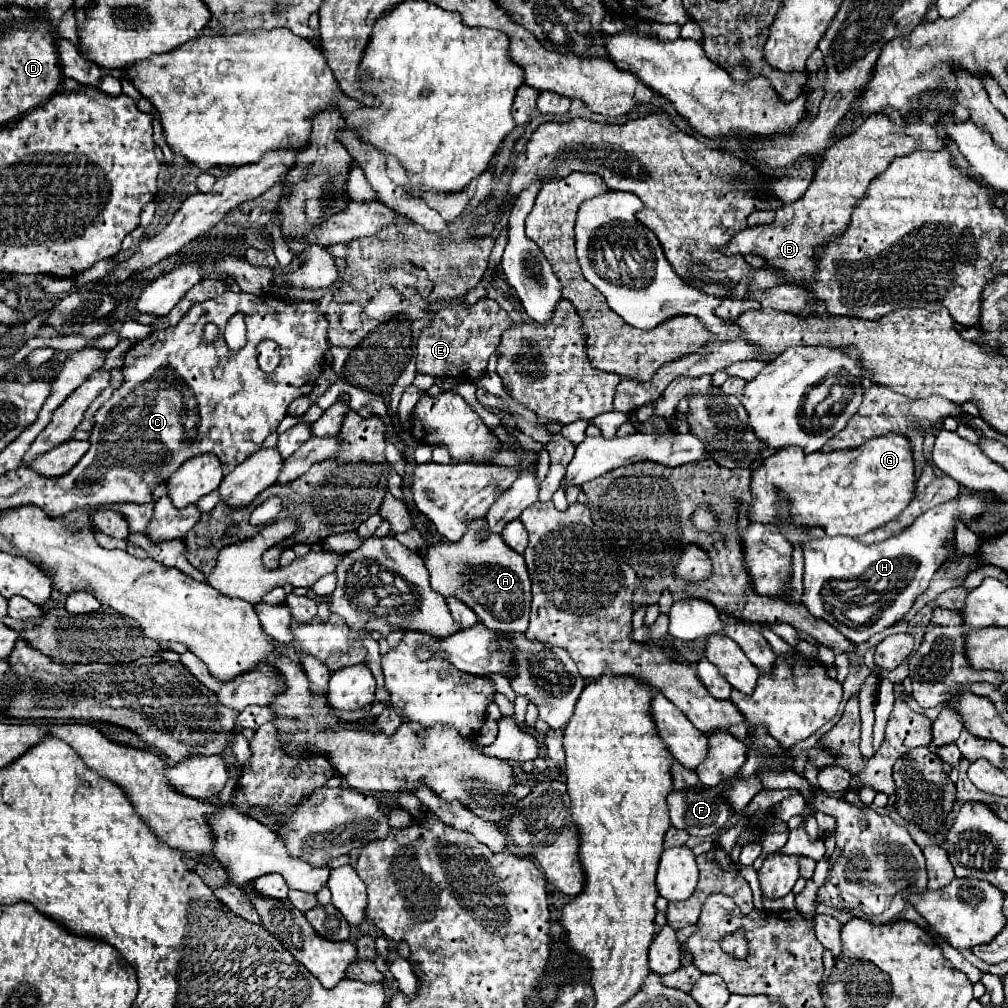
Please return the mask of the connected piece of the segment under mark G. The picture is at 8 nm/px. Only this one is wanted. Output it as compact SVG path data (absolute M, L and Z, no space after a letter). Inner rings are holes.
M881 436L863 444L855 452L813 452L803 454L799 448L783 448L773 456L765 458L759 468L751 474L751 494L753 502L747 508L747 518L759 524L775 524L779 526L779 496L789 500L789 520L795 526L807 528L823 528L827 536L853 536L859 538L881 524L897 518L915 496L915 470L913 470L913 452L911 442L903 440L903 436Z

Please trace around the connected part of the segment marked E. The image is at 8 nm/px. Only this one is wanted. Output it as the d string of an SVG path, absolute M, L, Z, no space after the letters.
M483 298L471 308L465 308L455 300L431 316L431 326L423 330L417 342L417 372L431 374L435 378L451 376L463 382L473 382L485 374L487 360L499 346L501 332L513 324L509 314L491 298Z

